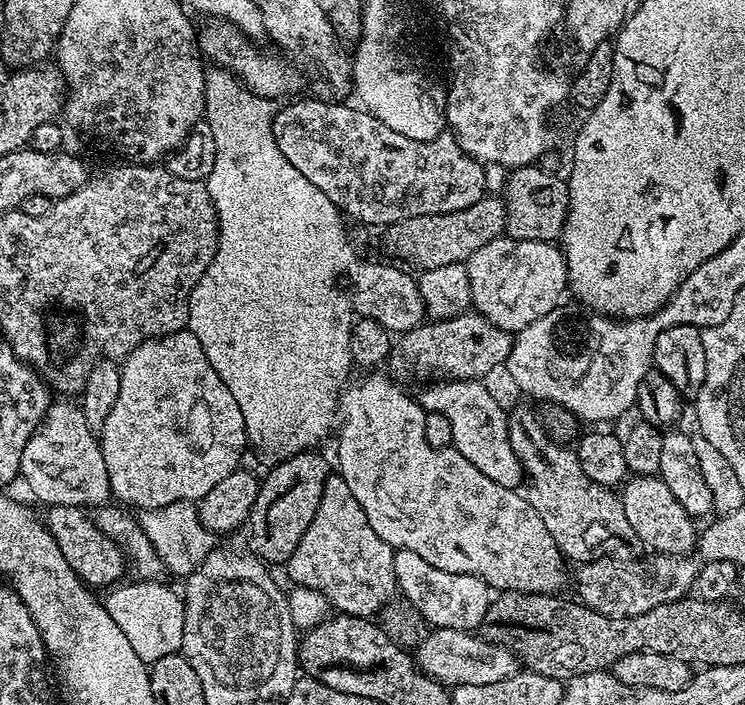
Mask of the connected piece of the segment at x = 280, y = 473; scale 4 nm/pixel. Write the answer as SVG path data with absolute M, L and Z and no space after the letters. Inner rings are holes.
M316 450L300 452L280 464L271 465L267 469L268 477L259 481L250 517L250 529L252 528L250 548L265 565L287 565L294 550L298 550L298 542L302 542L302 534L310 530L314 514L318 514L322 490L330 475L327 462L318 453Z

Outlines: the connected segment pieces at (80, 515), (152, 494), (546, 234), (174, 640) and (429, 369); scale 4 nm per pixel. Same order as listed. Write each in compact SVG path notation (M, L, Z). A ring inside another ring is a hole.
M51 506L47 512L46 523L54 542L58 542L58 550L62 550L62 558L70 562L70 570L74 570L74 574L78 574L78 578L89 588L108 590L125 579L126 561L123 550L109 536L102 534L102 530L98 530L95 519L85 509Z
M187 330L175 332L169 336L159 336L156 340L142 342L129 356L124 357L119 369L118 402L114 402L114 410L110 410L110 418L106 418L103 428L99 429L98 439L102 458L106 458L106 474L110 478L110 490L117 501L121 500L119 501L121 505L133 504L136 510L155 510L183 500L199 502L206 494L210 494L210 490L214 490L214 486L218 486L218 482L222 482L222 478L226 478L241 467L240 455L243 454L244 448L246 452L249 447L246 426L242 422L242 410L238 410L238 402L234 402L234 394L226 390L226 382L218 378L214 366L210 366L202 350L202 342L198 342L198 338L194 338L192 332Z
M536 164L513 168L507 173L508 189L502 192L506 234L512 240L526 242L559 241L568 213L568 186L552 172L543 172Z
M136 580L121 583L113 587L103 597L104 608L114 618L118 630L126 634L130 646L134 646L134 654L142 658L147 665L152 665L158 658L175 656L182 646L182 630L184 629L184 602L179 591L167 588L160 580Z
M475 310L463 312L460 316L446 318L445 320L432 320L419 325L409 332L399 333L394 347L390 353L391 363L396 363L400 372L408 371L410 375L420 375L424 382L437 380L478 380L483 381L484 376L491 374L495 368L503 369L510 358L513 333L494 326L485 316Z

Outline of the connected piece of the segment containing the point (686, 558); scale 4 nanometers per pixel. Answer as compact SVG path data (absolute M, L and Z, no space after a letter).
M697 550L686 555L658 554L648 563L622 557L600 557L587 561L574 576L579 601L612 619L637 617L648 613L654 606L685 599L696 580L701 579L704 566L710 564L710 556L704 556Z

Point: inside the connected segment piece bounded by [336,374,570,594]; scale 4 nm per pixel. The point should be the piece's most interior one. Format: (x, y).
(431, 500)

